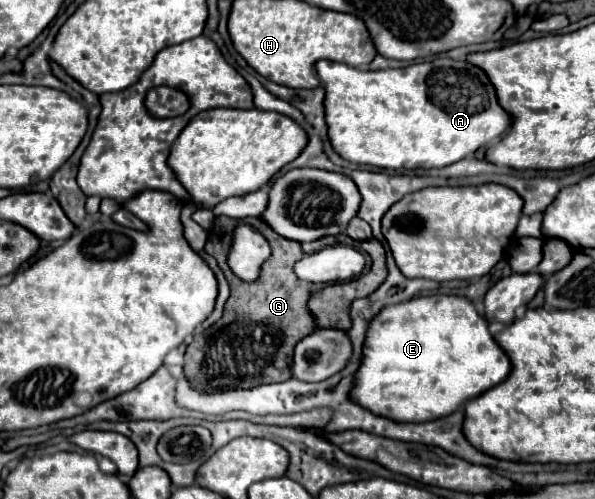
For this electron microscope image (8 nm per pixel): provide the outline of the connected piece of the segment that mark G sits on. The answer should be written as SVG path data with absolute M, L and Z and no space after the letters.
M215 218L205 252L215 256L219 268L223 270L231 296L225 302L225 310L219 322L215 322L205 336L197 338L187 346L185 352L185 378L189 384L205 394L223 390L249 390L263 384L285 382L291 378L291 354L295 344L315 330L315 318L307 310L307 298L311 292L323 288L321 284L311 284L299 280L293 272L293 264L303 258L299 242L291 242L287 238L279 238L275 232L261 222L261 218L245 220L247 224L261 230L267 242L273 246L273 254L261 266L261 274L255 282L239 280L229 264L227 254L231 250L233 232L241 224L233 218Z

